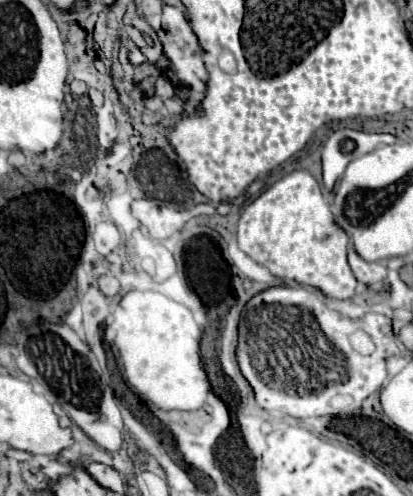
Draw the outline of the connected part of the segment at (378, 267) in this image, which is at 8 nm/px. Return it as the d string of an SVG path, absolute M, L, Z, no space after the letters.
M349 244L349 266L351 266L355 278L357 278L359 282L367 284L367 286L371 286L371 284L375 284L375 282L381 282L381 280L385 280L385 276L387 276L387 268L385 268L383 264L363 260L363 258L355 252L355 248L353 248L351 244Z

